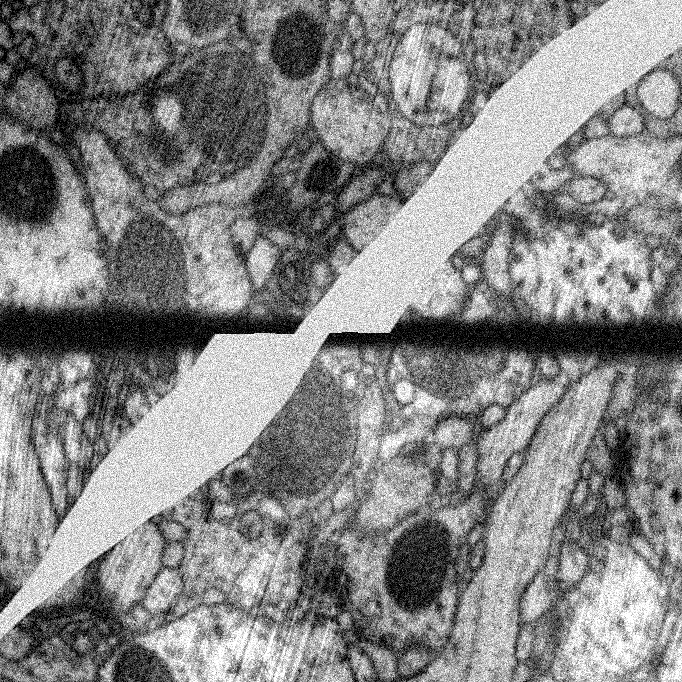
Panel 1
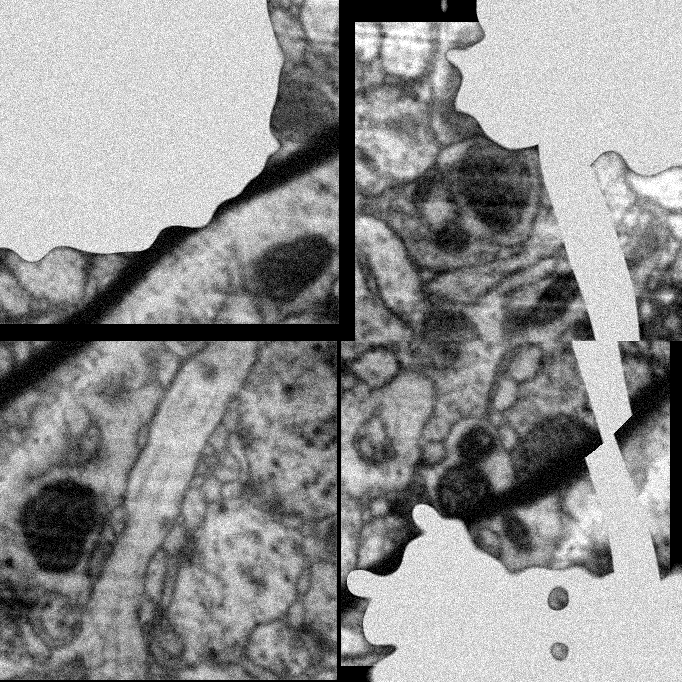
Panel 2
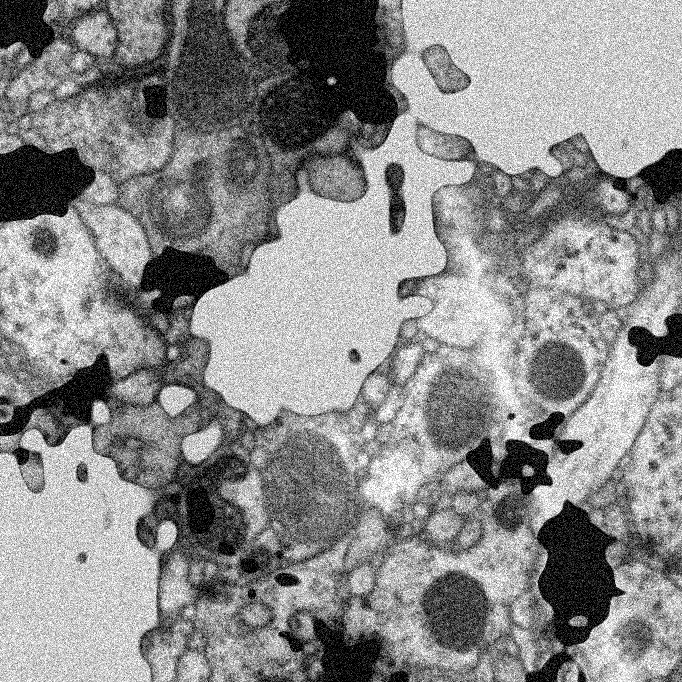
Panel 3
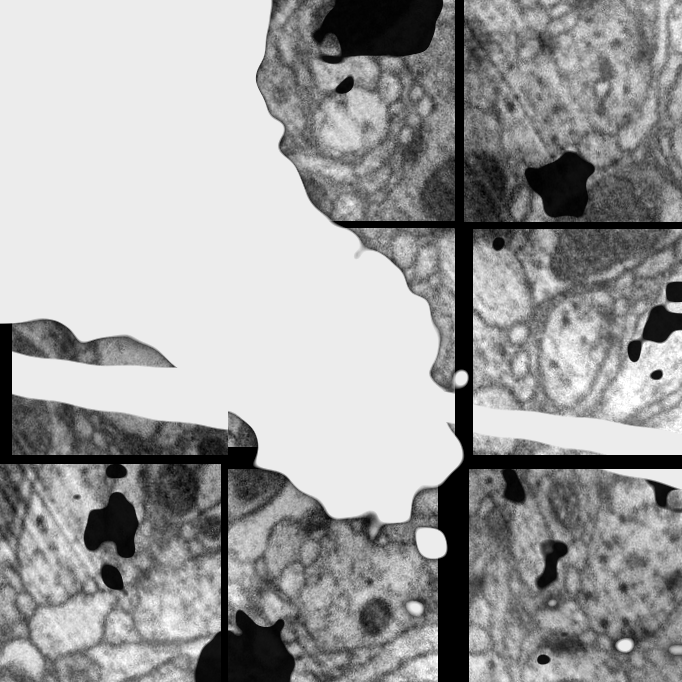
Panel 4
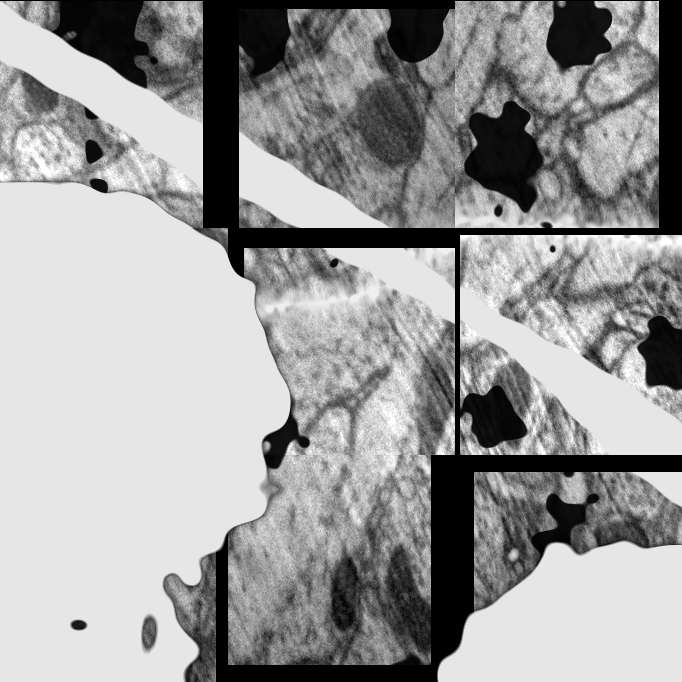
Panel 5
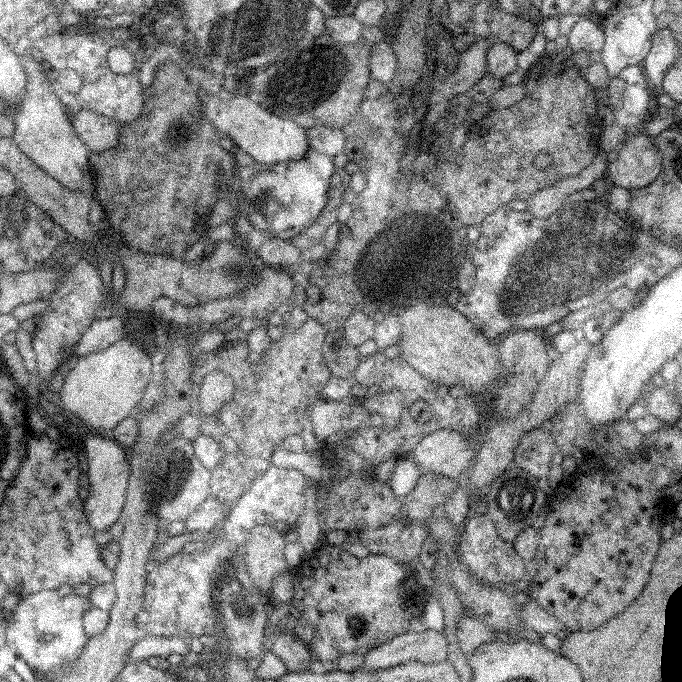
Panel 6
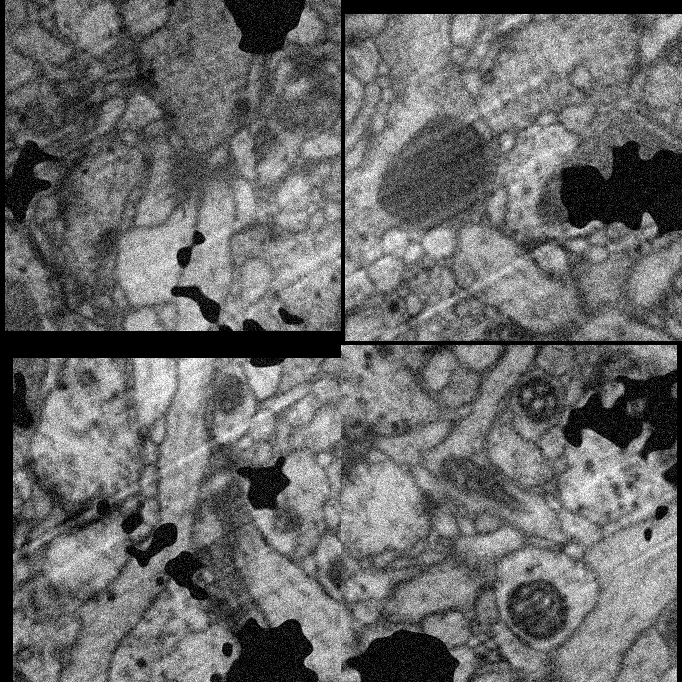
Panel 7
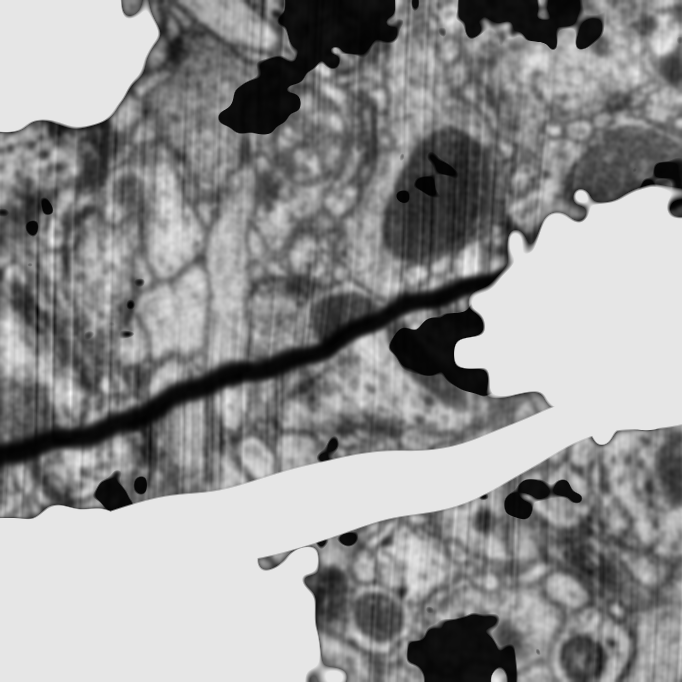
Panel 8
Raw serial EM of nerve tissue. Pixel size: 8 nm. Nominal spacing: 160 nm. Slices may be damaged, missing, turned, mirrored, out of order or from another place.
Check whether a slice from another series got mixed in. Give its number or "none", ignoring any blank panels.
5

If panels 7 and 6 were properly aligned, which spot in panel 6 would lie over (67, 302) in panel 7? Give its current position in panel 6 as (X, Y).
(33, 416)

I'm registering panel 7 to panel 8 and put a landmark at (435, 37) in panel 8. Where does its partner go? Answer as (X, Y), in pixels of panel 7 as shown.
(444, 32)

